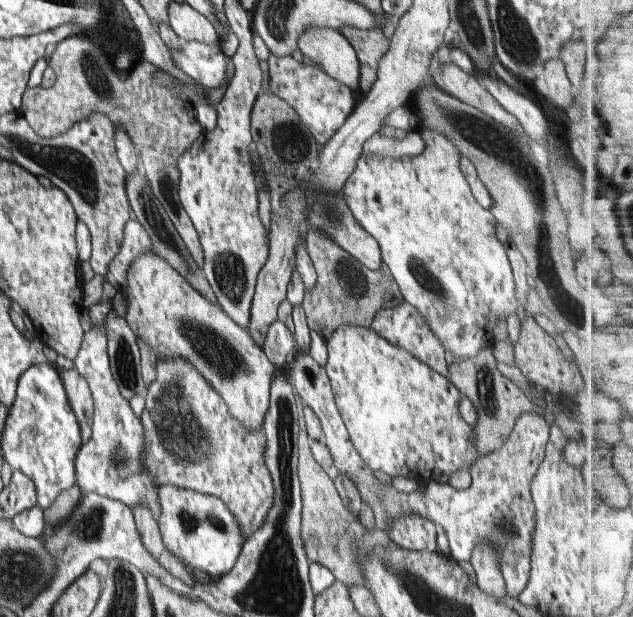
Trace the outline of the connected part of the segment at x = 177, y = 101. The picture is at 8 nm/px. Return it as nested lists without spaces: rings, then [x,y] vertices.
[[[73,34],[56,45],[55,51],[47,60],[56,74],[54,85],[50,88],[29,87],[23,95],[19,112],[35,134],[43,138],[65,134],[71,125],[87,119],[87,115],[95,111],[107,113],[114,130],[123,127],[123,131],[127,131],[127,135],[131,137],[140,156],[141,168],[151,183],[155,197],[167,211],[195,263],[203,268],[204,251],[198,232],[180,204],[178,196],[180,176],[177,160],[203,131],[191,99],[185,92],[181,92],[177,83],[171,86],[153,84],[153,73],[159,71],[159,66],[146,60],[138,60],[132,69],[123,75],[115,68],[113,56],[103,52],[87,36]]]

